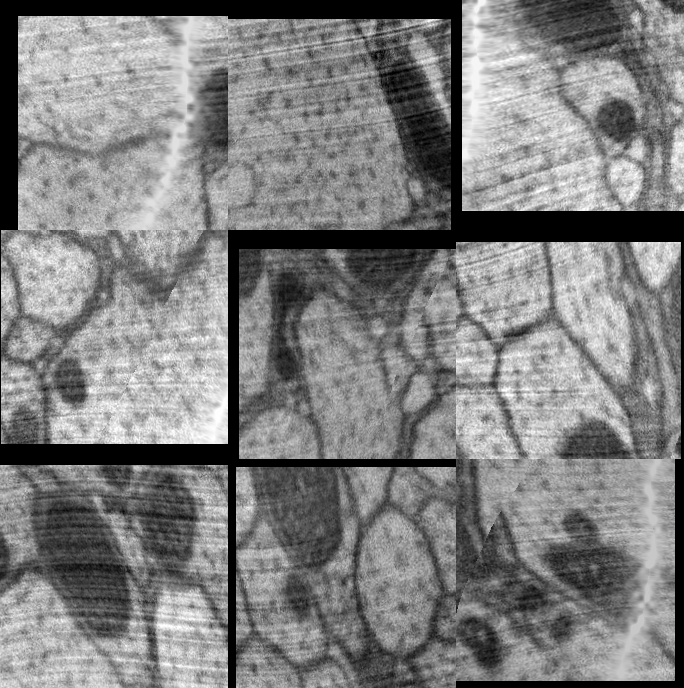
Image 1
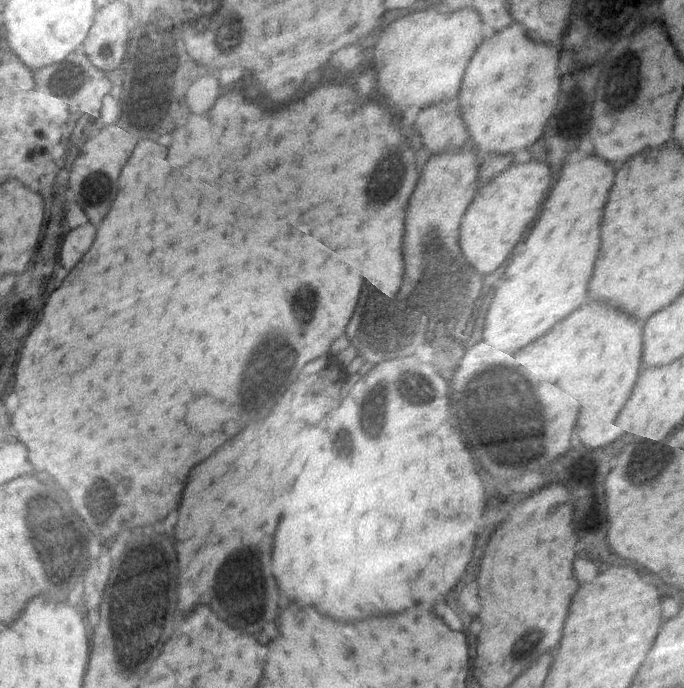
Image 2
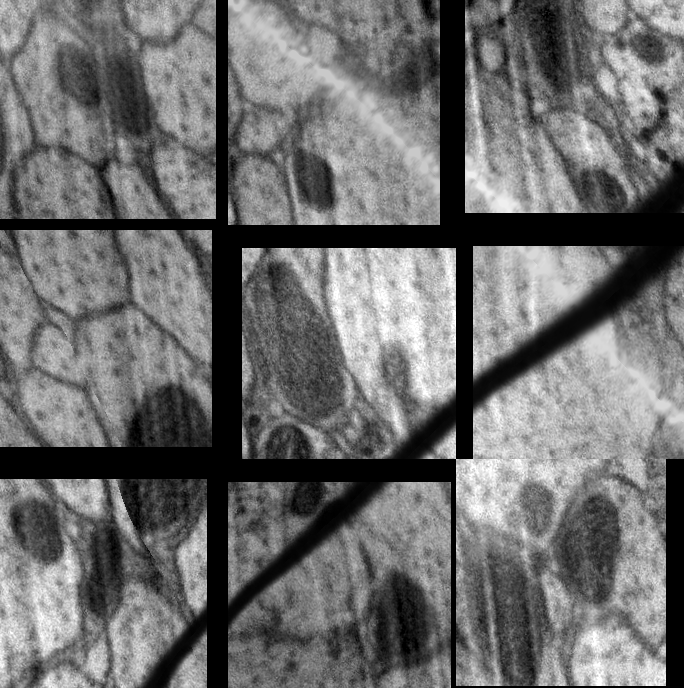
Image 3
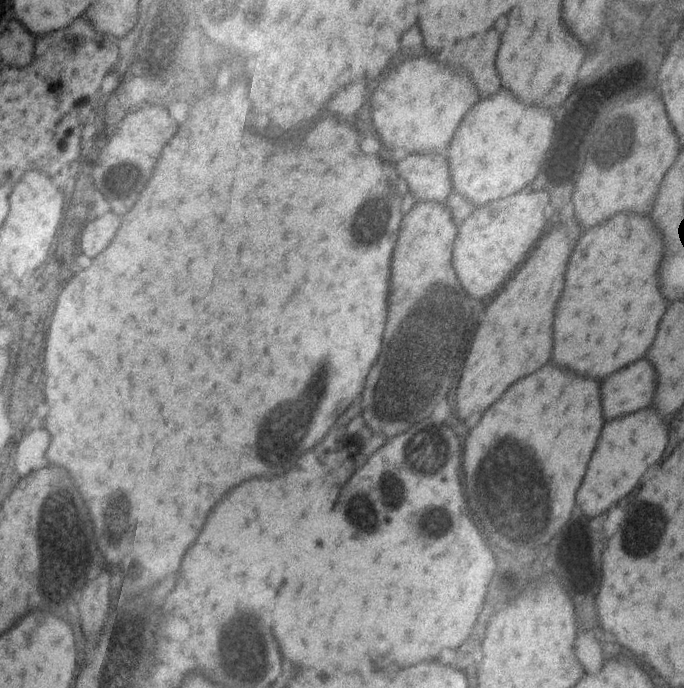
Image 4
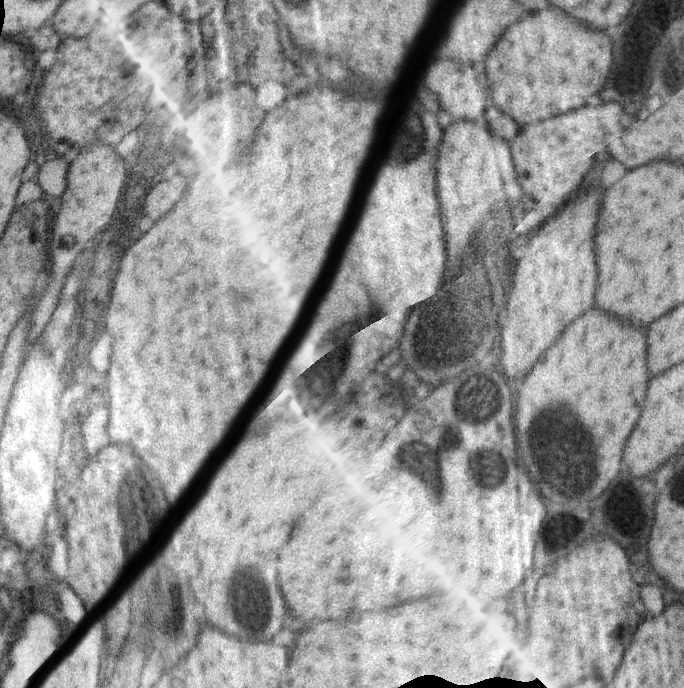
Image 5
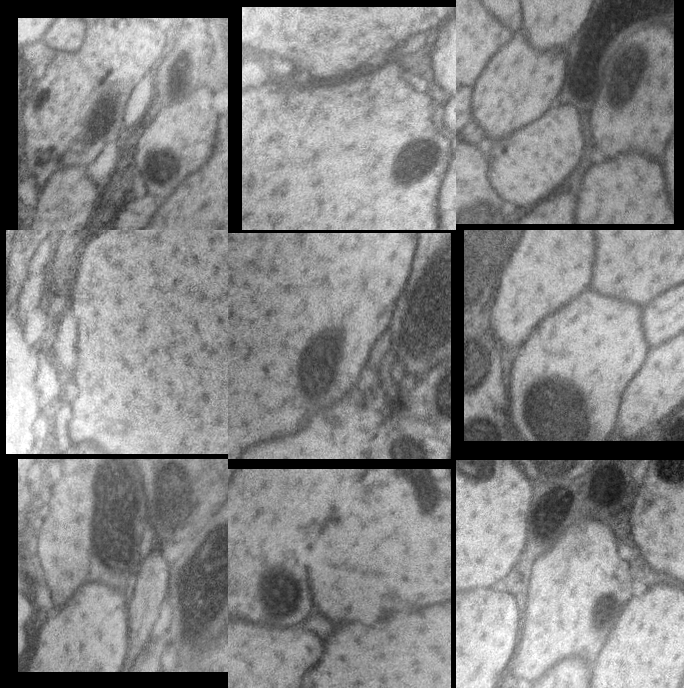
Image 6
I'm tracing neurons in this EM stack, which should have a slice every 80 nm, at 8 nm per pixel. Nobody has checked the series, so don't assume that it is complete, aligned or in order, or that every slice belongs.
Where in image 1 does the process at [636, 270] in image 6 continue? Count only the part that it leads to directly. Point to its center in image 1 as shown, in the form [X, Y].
[502, 262]

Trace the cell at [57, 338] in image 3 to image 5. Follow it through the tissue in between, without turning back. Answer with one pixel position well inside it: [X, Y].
[670, 340]

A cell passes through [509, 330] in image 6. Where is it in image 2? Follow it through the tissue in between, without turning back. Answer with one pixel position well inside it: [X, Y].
[544, 282]

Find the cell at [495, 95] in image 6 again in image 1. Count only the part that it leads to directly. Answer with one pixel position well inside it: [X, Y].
[399, 593]

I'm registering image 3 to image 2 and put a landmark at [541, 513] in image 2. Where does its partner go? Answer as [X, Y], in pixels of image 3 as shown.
[137, 589]

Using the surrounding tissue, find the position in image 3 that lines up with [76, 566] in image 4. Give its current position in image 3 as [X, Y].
[575, 578]

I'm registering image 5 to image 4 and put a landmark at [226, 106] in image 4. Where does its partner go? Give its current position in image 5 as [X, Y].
[312, 82]

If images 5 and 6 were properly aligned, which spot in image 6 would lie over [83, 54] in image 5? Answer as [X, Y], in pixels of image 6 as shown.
[73, 65]

